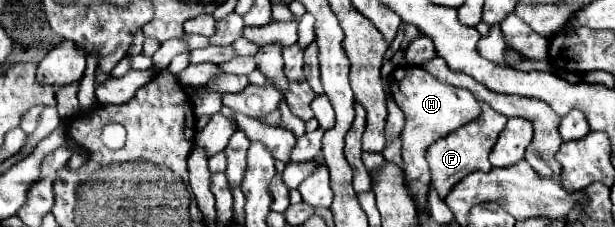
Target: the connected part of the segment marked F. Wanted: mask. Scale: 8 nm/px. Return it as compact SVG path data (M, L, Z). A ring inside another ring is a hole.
M484 105L484 111L482 111L482 115L478 119L474 119L472 123L460 127L456 133L446 135L444 139L436 141L428 149L426 159L428 159L430 173L432 173L432 185L442 197L446 197L450 193L450 189L458 181L462 181L468 173L478 171L478 169L480 171L490 171L492 169L492 165L488 161L488 155L490 155L500 131L504 129L504 125L506 125L506 117L496 113L496 111L492 111L488 105Z

